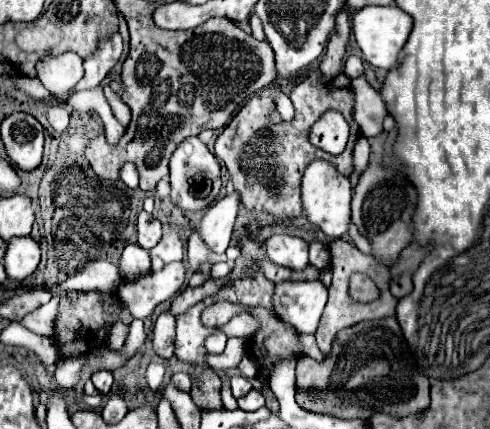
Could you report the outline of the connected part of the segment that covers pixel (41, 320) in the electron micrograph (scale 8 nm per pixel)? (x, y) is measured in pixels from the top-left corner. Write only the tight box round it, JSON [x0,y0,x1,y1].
[20,296,60,336]

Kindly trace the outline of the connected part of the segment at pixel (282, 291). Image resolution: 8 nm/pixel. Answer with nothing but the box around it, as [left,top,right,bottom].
[272,280,328,334]

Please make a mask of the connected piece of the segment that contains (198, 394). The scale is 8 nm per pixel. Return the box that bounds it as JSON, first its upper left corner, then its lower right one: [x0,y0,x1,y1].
[190,364,222,410]

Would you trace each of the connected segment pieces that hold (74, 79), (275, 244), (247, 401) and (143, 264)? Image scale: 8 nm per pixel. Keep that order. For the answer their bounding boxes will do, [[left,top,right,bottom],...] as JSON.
[[36,52,84,96],[264,234,308,270],[238,390,264,412],[120,244,150,280]]

